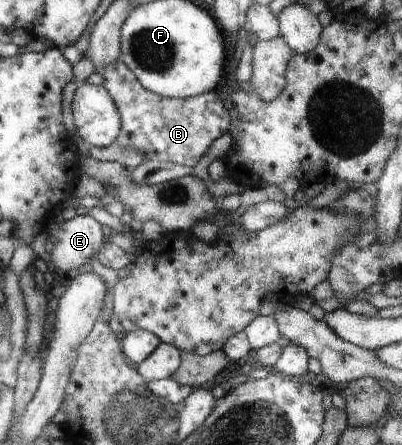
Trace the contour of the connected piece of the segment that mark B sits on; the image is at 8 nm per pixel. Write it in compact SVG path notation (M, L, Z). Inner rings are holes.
M120 57L98 73L120 115L121 129L116 142L123 147L137 148L146 159L192 168L207 153L214 139L230 131L231 118L223 90L185 99L163 97L145 89Z

